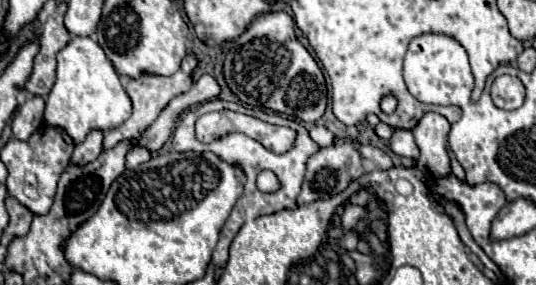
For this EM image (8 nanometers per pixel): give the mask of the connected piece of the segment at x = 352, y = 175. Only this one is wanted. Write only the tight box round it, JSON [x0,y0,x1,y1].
[297,138,365,206]

